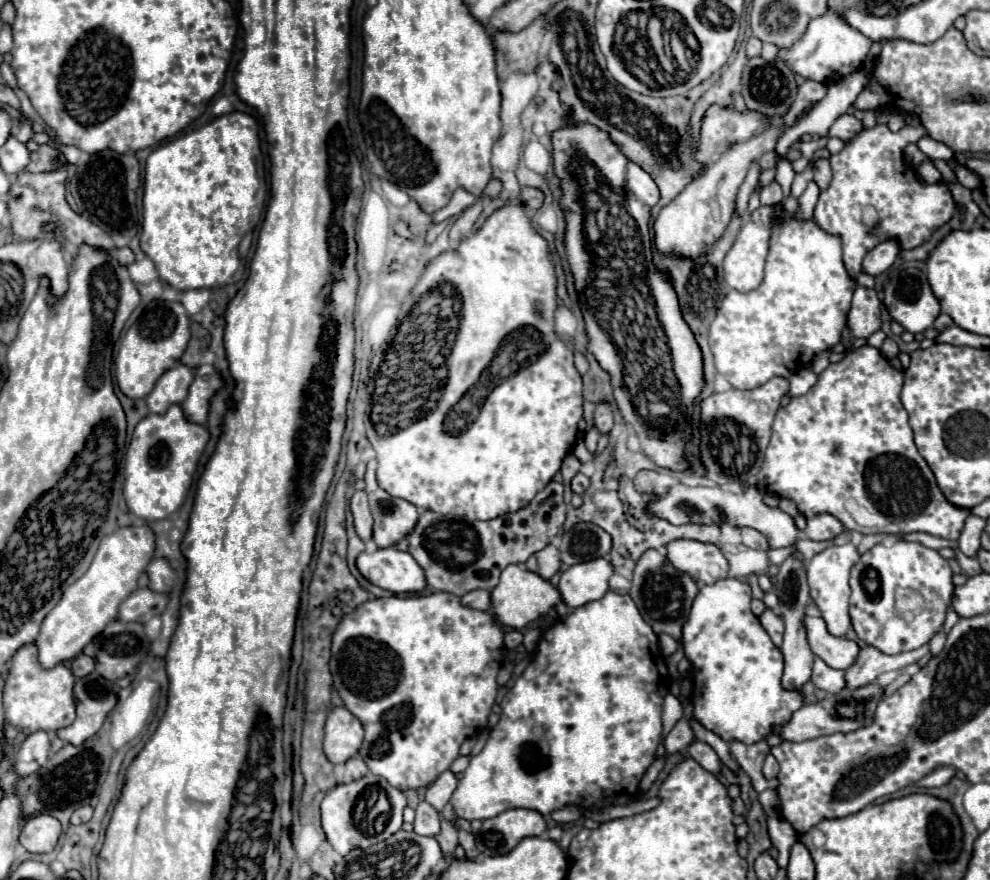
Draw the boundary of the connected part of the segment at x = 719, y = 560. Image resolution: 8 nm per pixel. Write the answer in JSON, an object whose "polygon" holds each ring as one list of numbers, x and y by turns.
{"polygon":[[674,540,666,546,668,560,682,572,688,572,694,580,714,584,728,578,728,560,714,544,698,540]]}

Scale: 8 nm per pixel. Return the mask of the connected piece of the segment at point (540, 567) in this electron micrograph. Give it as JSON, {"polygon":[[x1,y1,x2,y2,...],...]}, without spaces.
{"polygon":[[546,546,542,548,540,552,532,554,528,560,526,560,526,568,540,574,542,578,550,580,558,570,560,570,562,562,560,562,560,552,556,550,556,546]]}

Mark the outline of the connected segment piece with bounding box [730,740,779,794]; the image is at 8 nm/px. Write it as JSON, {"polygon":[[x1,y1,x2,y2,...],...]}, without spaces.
{"polygon":[[766,740,756,742,756,744,740,744,740,742,730,742,730,752,736,758,736,762,740,764,740,768,750,776,752,780,752,788,760,794,762,790,776,789,778,787,778,779,766,780,762,773,762,766,770,748,766,744]]}

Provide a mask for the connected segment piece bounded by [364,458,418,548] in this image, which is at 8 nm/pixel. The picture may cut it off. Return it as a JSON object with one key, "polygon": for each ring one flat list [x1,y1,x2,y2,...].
{"polygon":[[374,458,366,466,364,492,368,494,368,502,374,516,372,542,376,544,376,548,388,548,388,546,394,546,408,532,412,532,418,520,418,508,382,490,376,482,376,466,378,464]]}

